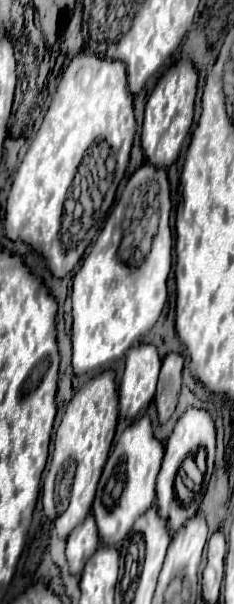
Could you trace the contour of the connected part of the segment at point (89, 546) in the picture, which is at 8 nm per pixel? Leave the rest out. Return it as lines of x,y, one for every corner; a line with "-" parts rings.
88,513
88,517
68,535
66,557
70,563
70,571
80,575
84,563
98,549
98,545
100,545
100,537
98,537
98,531
94,525
94,517
92,517
92,513

